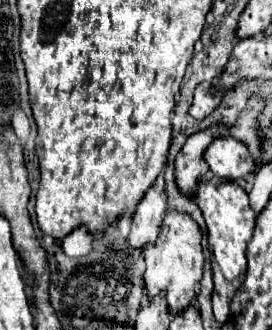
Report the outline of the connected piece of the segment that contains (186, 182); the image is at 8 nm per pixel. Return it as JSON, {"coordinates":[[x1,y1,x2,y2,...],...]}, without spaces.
{"coordinates":[[223,124,197,132,197,134,189,136,187,142,183,144,181,152,175,158,175,182,177,182,177,188,181,190,181,194,193,196,199,180,209,172,207,162,203,160,203,152,209,146,209,142,219,136,221,128,223,128]]}

